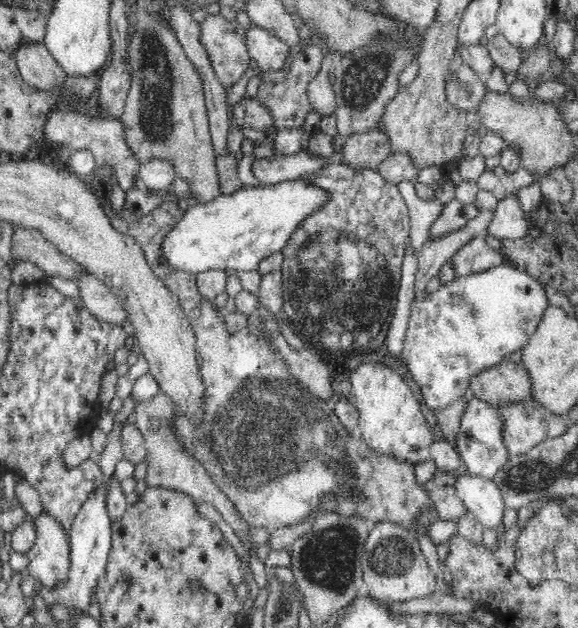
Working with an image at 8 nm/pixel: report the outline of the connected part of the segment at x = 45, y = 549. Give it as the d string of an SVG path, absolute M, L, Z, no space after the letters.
M44 512L34 518L38 538L26 553L30 579L40 582L44 592L58 588L70 566L69 538L54 517Z

